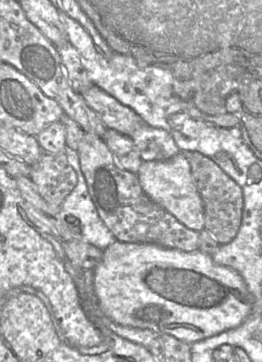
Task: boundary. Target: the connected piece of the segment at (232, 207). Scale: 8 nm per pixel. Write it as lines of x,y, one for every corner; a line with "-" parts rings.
183,152
190,162
191,173
204,204
205,225
220,244
231,242
238,234
242,222
244,197
242,188
211,158
197,152

